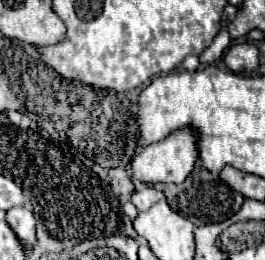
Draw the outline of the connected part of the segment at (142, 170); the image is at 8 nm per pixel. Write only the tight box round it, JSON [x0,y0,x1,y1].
[131,127,199,185]

